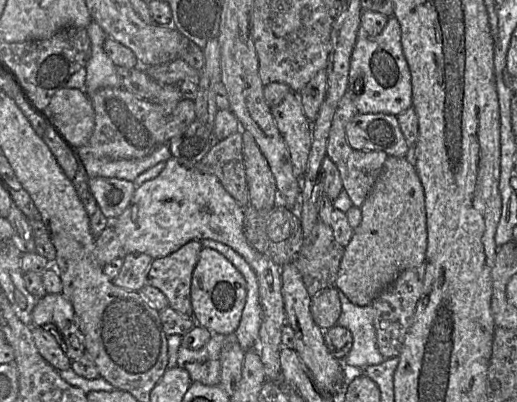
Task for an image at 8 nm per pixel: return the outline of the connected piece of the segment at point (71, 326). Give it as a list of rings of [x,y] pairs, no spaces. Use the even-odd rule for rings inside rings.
[[[61,293],[46,294],[39,298],[32,310],[33,326],[55,326],[66,344],[66,355],[71,361],[85,352],[85,344],[80,332],[73,306]]]

